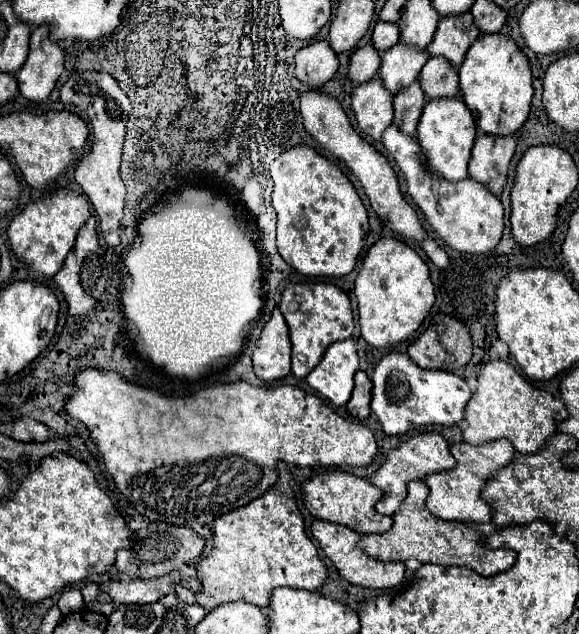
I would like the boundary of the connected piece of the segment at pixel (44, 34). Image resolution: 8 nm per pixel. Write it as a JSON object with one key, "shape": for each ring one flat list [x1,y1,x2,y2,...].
{"shape":[[38,26,30,36,28,60,16,74,18,90,26,100,46,102,64,70,64,50,48,40,48,28]]}

